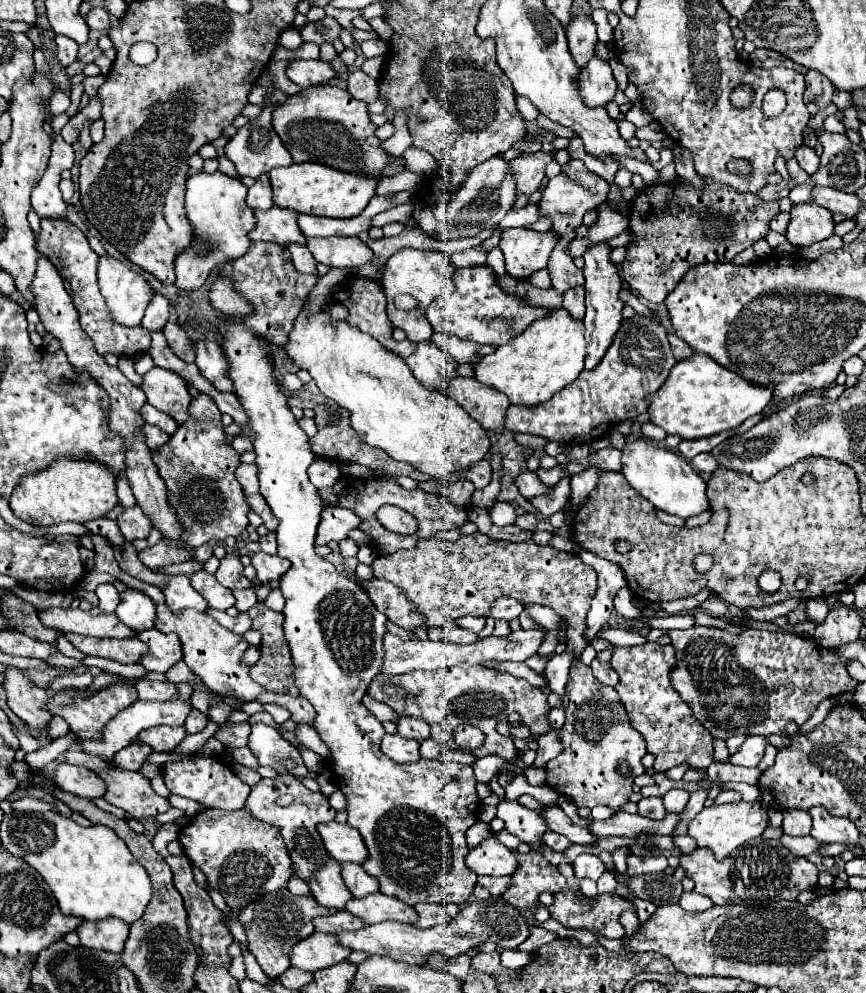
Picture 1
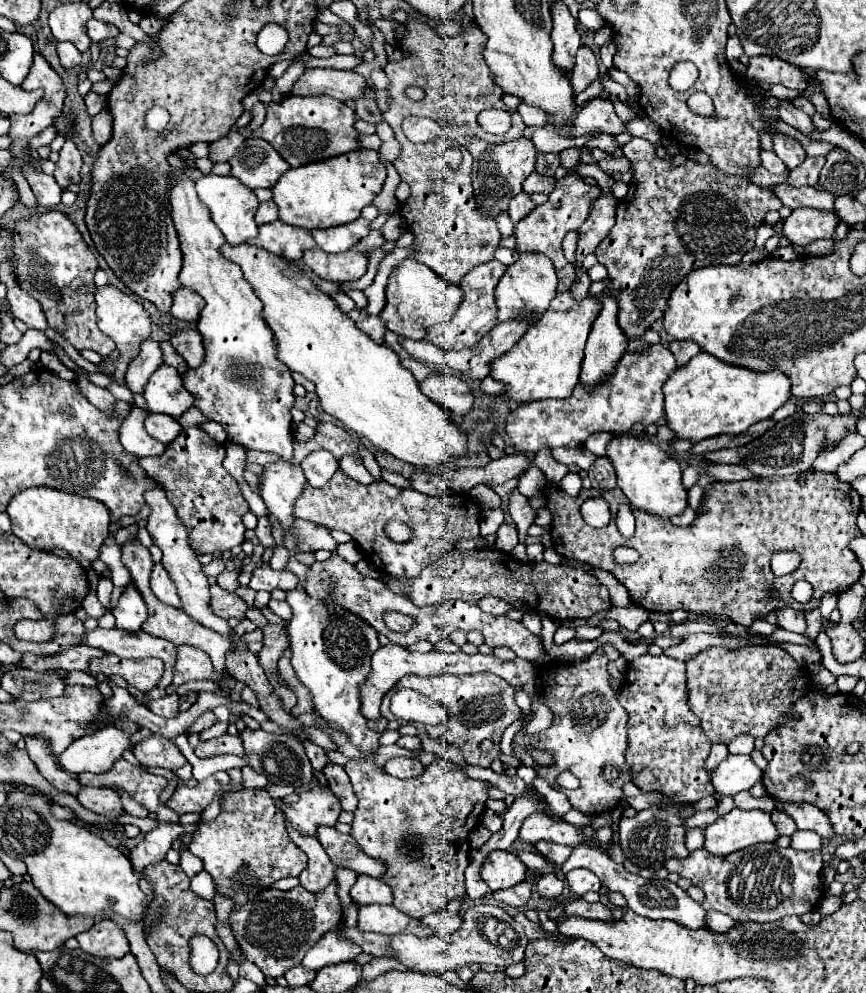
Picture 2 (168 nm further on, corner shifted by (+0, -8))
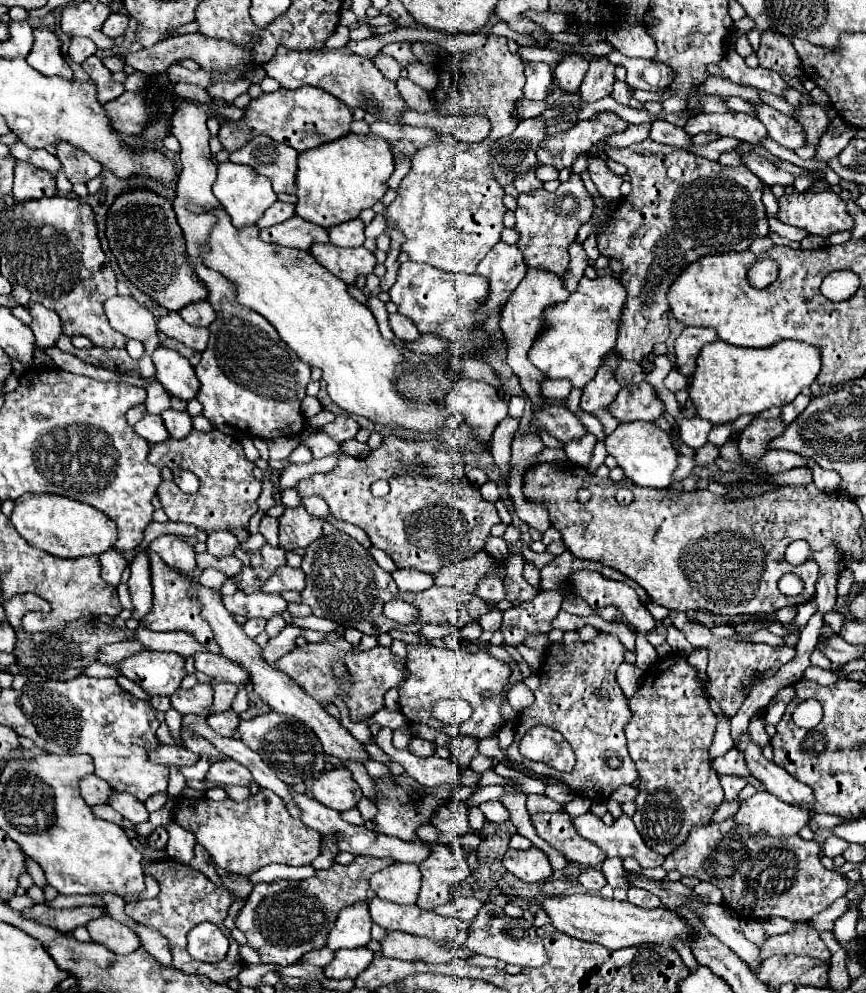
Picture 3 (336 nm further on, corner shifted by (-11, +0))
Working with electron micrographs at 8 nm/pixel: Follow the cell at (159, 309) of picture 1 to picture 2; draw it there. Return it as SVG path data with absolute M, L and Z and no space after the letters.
M152 339L144 341L140 355L130 363L128 371L126 371L126 385L132 393L144 393L146 381L150 379L150 375L156 371L156 367L162 363L162 351L160 345L154 343Z

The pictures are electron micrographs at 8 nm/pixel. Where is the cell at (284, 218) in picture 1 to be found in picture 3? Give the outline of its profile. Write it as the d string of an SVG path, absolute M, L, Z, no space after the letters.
M293 215L291 219L283 221L283 223L277 223L273 227L261 229L259 237L263 241L269 241L269 243L297 247L297 249L303 249L303 251L309 251L309 247L313 243L327 243L329 241L327 229L323 229L315 223L303 221L297 215Z

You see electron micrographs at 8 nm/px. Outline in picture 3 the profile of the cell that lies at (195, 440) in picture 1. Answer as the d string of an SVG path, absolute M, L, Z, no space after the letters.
M193 431L185 439L167 439L165 443L157 443L149 451L149 463L157 467L179 467L195 473L201 481L201 487L193 495L185 495L183 491L159 491L163 509L171 521L183 521L189 525L195 525L199 531L213 533L213 531L235 531L235 529L249 529L249 519L257 513L257 499L261 495L261 481L255 479L253 467L255 463L249 461L241 449L239 439L225 435L221 431L211 431L211 433L201 433Z

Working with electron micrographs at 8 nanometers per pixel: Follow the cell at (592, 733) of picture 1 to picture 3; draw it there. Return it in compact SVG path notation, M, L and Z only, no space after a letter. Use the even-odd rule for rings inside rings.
M567 631L561 641L553 643L551 649L547 649L545 663L539 669L541 687L535 691L535 703L519 713L515 741L507 749L507 757L539 775L559 777L575 793L585 793L593 801L609 801L617 787L633 783L637 779L637 769L627 753L625 737L625 725L631 721L633 713L627 703L629 699L615 679L615 671L623 663L623 653L623 643L617 637L603 633L599 633L593 641L583 643L577 631ZM535 725L553 727L571 743L577 755L577 765L571 773L561 773L543 763L525 761L519 755L519 743L525 731Z

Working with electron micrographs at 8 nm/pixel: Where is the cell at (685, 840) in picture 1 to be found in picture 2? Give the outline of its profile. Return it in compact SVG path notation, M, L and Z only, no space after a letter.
M702 827L690 829L690 831L686 833L686 847L688 847L690 851L694 851L694 849L698 849L698 847L702 847L702 845L704 845L704 829L702 829Z

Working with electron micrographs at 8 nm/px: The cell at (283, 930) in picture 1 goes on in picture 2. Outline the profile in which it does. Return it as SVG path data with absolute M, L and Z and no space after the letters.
M336 881L320 893L308 893L302 885L290 891L266 889L264 893L258 893L254 901L236 905L230 913L230 927L244 957L252 961L266 977L280 977L290 967L300 965L306 951L324 933L342 923L342 903L336 889Z

